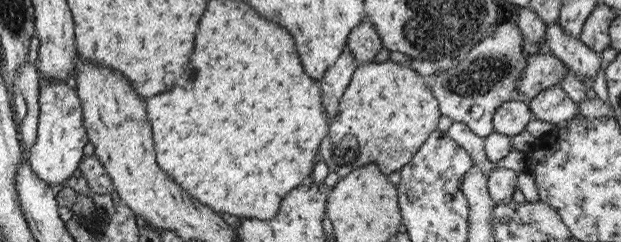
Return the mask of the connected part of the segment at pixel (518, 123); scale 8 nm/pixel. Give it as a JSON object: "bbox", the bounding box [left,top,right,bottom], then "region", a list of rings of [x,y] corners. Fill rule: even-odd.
{"bbox":[492,98,533,137],"region":[[[514,98],[497,106],[492,115],[492,129],[495,133],[513,137],[524,131],[529,119],[533,117],[527,102]]]}

